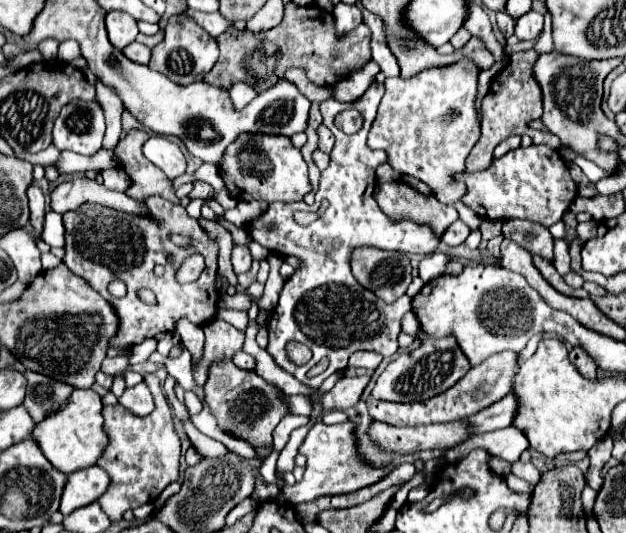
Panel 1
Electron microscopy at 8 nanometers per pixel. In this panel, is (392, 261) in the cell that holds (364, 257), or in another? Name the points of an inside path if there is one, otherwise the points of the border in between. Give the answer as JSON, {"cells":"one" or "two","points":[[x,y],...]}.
{"cells":"one","points":[[380,255]]}

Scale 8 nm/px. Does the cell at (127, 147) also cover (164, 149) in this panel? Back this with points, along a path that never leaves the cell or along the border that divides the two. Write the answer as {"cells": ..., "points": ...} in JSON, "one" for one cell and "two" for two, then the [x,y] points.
{"cells":"two","points":[[150,134],[149,140],[143,147],[144,156],[172,181]]}

